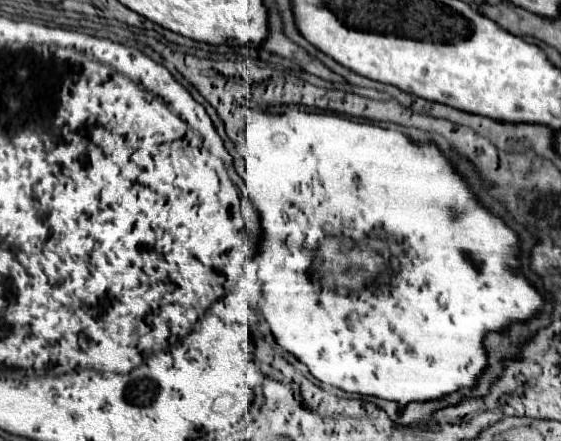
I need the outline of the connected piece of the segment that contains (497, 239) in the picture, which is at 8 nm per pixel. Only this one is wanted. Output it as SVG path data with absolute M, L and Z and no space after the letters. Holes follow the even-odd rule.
M250 109L248 117L246 117L244 137L246 137L246 143L244 143L246 177L244 177L244 181L248 185L248 195L254 201L254 205L256 205L260 217L262 217L264 231L261 242L259 242L257 255L253 256L252 249L254 247L250 246L249 255L244 255L244 253L239 255L237 253L237 256L241 261L248 261L251 258L252 263L258 267L257 276L260 277L260 281L264 285L264 293L262 293L262 299L260 299L260 309L262 309L262 313L264 313L264 317L266 317L266 321L268 321L268 325L270 325L278 345L282 349L290 351L292 355L296 355L308 367L308 371L316 379L320 379L322 383L334 385L334 387L344 389L348 393L374 395L374 397L390 399L390 401L396 401L400 405L406 405L410 401L438 399L438 397L442 397L446 393L452 393L452 391L458 391L462 387L472 387L474 385L476 375L480 375L480 371L486 367L486 353L482 349L482 337L488 331L500 331L510 321L530 319L542 307L544 299L528 283L528 279L524 279L522 275L510 273L510 269L514 269L518 265L516 263L518 235L512 229L508 229L502 219L490 215L482 205L476 205L476 199L474 199L472 191L464 187L466 183L462 181L462 177L450 167L448 159L434 145L414 145L400 131L394 131L394 129L382 129L378 125L368 125L368 123L356 123L356 121L350 121L350 119L344 119L344 117L338 117L338 115L304 113L304 111L296 111L296 109L290 109L290 111L282 113L282 115L272 115L272 113L262 113L258 109ZM376 227L380 227L386 233L388 241L388 250L381 253L381 255L385 261L389 261L389 263L392 261L393 266L396 267L391 276L392 285L383 287L379 294L374 293L370 289L364 289L365 285L349 285L349 282L347 283L351 276L346 276L346 271L350 266L352 266L351 268L358 266L354 258L358 249L347 250L340 248L340 237L350 237L354 241L362 241L367 237L374 239ZM310 265L313 267L317 266L319 277L315 276L316 270L311 271ZM290 289L292 289L292 311L298 309L298 313L292 313L292 317L290 317Z

